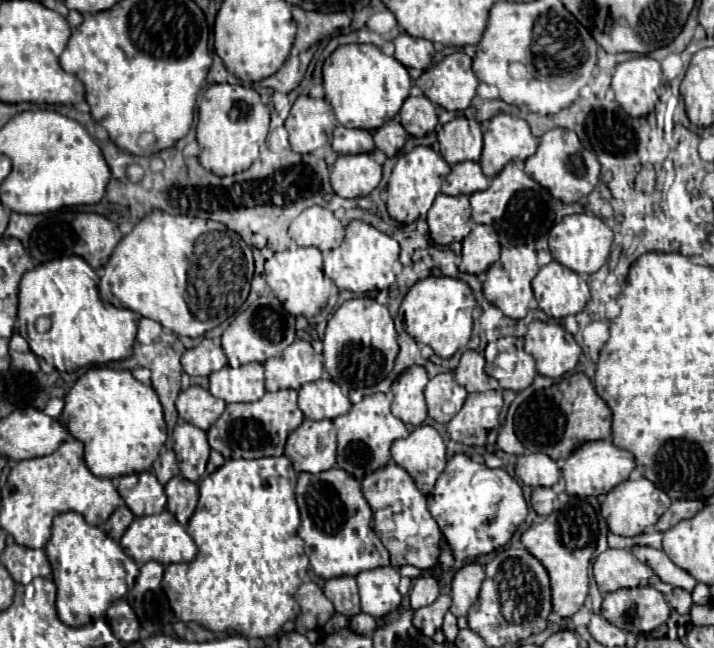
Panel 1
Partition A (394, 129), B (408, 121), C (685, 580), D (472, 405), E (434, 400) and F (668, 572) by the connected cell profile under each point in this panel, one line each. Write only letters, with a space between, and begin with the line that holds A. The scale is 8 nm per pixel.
A
B
C F
D
E

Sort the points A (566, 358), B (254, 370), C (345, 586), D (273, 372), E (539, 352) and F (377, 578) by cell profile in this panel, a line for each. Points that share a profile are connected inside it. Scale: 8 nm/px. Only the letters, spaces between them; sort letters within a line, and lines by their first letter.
A E
B
C
D
F

